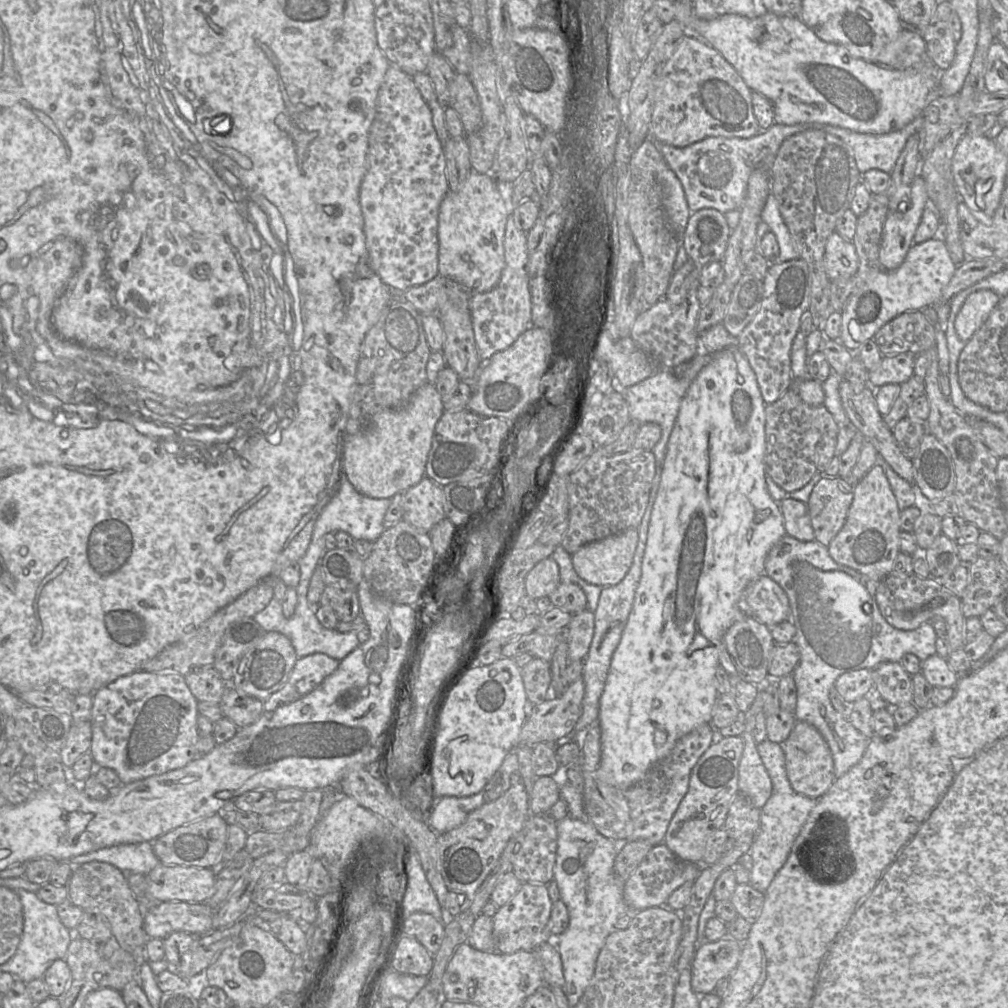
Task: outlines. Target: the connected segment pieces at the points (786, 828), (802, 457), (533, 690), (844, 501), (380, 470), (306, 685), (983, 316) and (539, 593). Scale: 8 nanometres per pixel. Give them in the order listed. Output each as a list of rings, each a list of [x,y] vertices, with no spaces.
[[[767,738],[757,744],[759,755],[772,782],[772,794],[760,811],[760,828],[749,850],[753,867],[749,875],[750,885],[765,894],[778,871],[786,863],[792,845],[805,824],[817,800],[797,793],[787,776],[785,753],[782,745]]]
[[[788,389],[779,399],[765,406],[765,474],[786,492],[804,487],[817,472],[816,446],[823,435],[837,438],[839,425],[822,404],[811,406]]]
[[[533,657],[521,668],[521,674],[529,705],[536,705],[547,699],[552,682],[550,663]]]
[[[840,476],[823,477],[807,502],[815,541],[828,547],[843,527],[854,495],[854,487]]]
[[[426,382],[403,407],[374,414],[362,430],[345,436],[343,474],[360,494],[377,499],[391,499],[418,484],[425,476],[435,426],[443,412],[435,384]]]
[[[323,653],[298,658],[286,684],[264,700],[264,712],[271,712],[307,695],[336,671],[339,663]]]
[[[988,289],[971,293],[958,312],[954,327],[958,337],[967,342],[986,321],[1001,297]]]
[[[551,556],[539,561],[526,575],[524,584],[529,597],[549,597],[560,584],[557,562]]]

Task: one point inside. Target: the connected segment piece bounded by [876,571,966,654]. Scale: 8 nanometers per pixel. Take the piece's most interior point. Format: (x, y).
(905, 601)

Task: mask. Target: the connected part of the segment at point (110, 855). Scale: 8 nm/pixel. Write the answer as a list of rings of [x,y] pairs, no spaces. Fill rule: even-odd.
[[[138,842],[105,847],[68,860],[73,866],[91,861],[107,862],[124,873],[147,875],[160,864],[152,842]]]

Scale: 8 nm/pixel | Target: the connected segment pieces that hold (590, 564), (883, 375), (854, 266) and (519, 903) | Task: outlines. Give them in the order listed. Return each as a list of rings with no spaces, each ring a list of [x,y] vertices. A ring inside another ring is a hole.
[[[629,528],[582,546],[571,555],[575,572],[600,587],[619,583],[628,572],[638,542],[638,531]]]
[[[901,353],[894,357],[882,357],[879,364],[868,373],[871,387],[885,384],[902,384],[913,376],[915,355]]]
[[[832,232],[826,242],[823,262],[831,282],[835,279],[849,279],[858,269],[858,256],[853,242]]]
[[[522,883],[517,893],[506,904],[499,907],[492,917],[494,951],[503,954],[520,950],[532,951],[541,943],[549,941],[553,935],[548,928],[552,905],[546,884]]]

